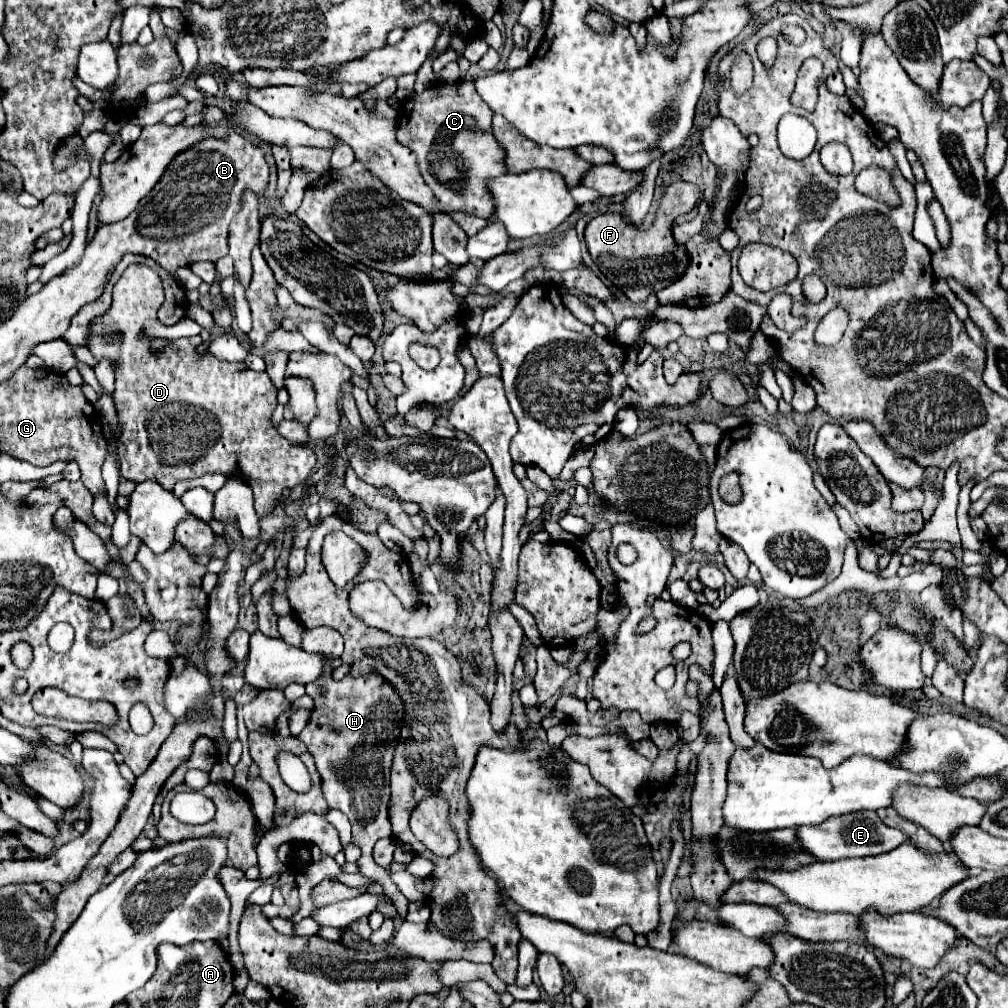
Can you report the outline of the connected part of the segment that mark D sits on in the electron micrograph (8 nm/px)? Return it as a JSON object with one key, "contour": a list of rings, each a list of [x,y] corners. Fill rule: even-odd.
{"contour":[[[130,264],[124,274],[120,276],[120,279],[113,288],[113,300],[108,314],[96,318],[96,322],[92,322],[90,326],[90,338],[88,338],[88,344],[106,344],[104,348],[108,348],[108,352],[114,354],[118,366],[116,366],[116,388],[112,392],[112,400],[114,400],[114,406],[116,406],[116,412],[118,412],[118,422],[120,422],[120,438],[118,438],[118,456],[120,456],[120,472],[124,478],[128,480],[134,480],[134,482],[144,482],[144,480],[156,480],[160,482],[166,490],[172,490],[174,484],[178,480],[184,480],[184,478],[198,478],[198,476],[204,476],[204,474],[224,474],[224,476],[238,476],[240,480],[244,480],[246,484],[252,486],[254,490],[254,496],[258,500],[258,516],[264,518],[268,516],[276,504],[280,502],[280,496],[282,496],[282,488],[294,488],[298,484],[302,484],[310,470],[314,468],[316,464],[316,454],[314,450],[310,448],[302,448],[302,446],[292,446],[290,442],[286,442],[270,424],[270,416],[274,412],[274,406],[278,404],[276,402],[276,388],[272,386],[270,378],[266,372],[254,372],[250,370],[244,362],[220,362],[218,358],[214,358],[212,354],[208,352],[196,352],[196,346],[202,344],[202,338],[200,336],[194,336],[194,338],[180,338],[180,340],[172,340],[168,344],[168,348],[162,352],[162,354],[150,354],[148,352],[148,346],[152,342],[152,338],[142,338],[140,336],[140,330],[142,330],[142,322],[146,318],[154,318],[156,312],[160,310],[162,302],[164,302],[164,288],[162,288],[162,280],[158,276],[156,270],[144,266],[144,264]]]}

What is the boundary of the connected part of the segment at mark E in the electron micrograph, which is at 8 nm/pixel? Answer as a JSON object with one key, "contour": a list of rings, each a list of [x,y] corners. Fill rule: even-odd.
{"contour":[[[856,812],[846,814],[838,818],[830,818],[820,826],[800,826],[798,828],[798,840],[800,846],[814,854],[816,858],[822,858],[826,862],[842,860],[842,858],[864,858],[864,856],[878,856],[894,850],[902,842],[908,840],[908,836],[896,828],[888,828],[880,822],[876,812]]]}

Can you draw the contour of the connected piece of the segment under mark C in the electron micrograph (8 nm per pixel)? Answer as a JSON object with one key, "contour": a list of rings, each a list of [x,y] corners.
{"contour":[[[462,80],[450,86],[434,84],[422,94],[414,94],[412,98],[408,98],[402,106],[402,116],[398,118],[398,138],[402,138],[400,142],[418,156],[418,168],[426,184],[434,190],[440,206],[450,210],[462,210],[484,220],[492,218],[492,194],[488,194],[488,178],[508,174],[508,170],[504,170],[504,148],[500,146],[500,142],[496,142],[492,134],[494,112],[478,96],[474,82]]]}

